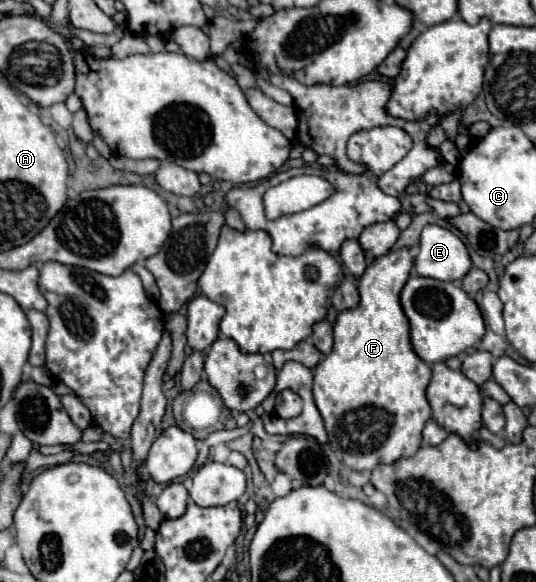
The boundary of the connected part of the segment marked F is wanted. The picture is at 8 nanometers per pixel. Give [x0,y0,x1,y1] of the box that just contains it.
[313,248,431,470]

